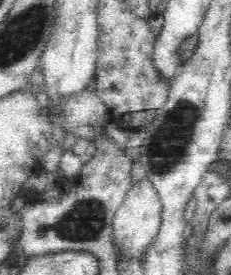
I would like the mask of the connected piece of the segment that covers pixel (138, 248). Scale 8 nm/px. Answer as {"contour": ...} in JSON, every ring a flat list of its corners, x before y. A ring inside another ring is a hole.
{"contour":[[147,175,131,185,117,207,113,220,112,240,114,244,117,244,117,251,121,251,121,255,133,255,135,259,141,258,147,246,157,237,161,226,162,208,159,191,155,189,153,181]]}

